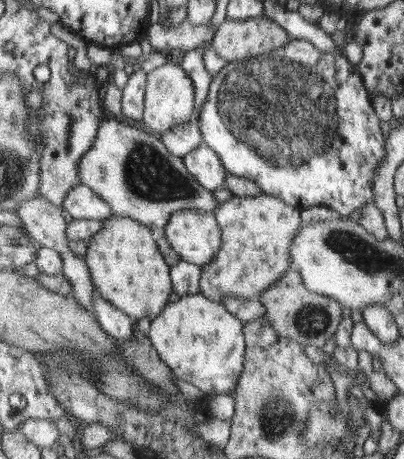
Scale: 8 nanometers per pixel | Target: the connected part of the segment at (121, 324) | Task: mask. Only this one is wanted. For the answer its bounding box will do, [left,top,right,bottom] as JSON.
[92,292,136,343]

